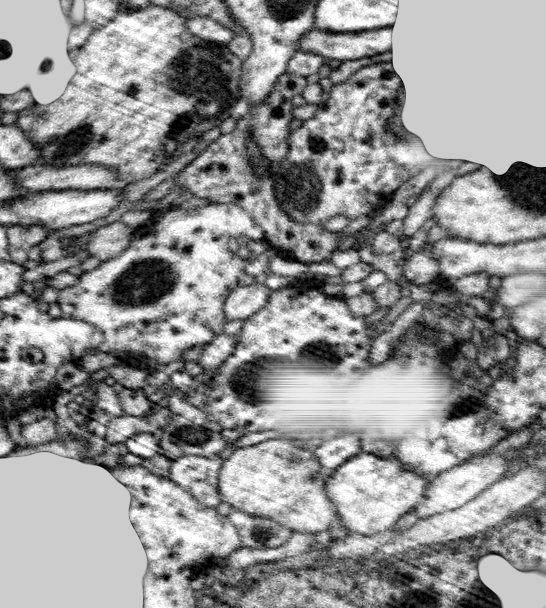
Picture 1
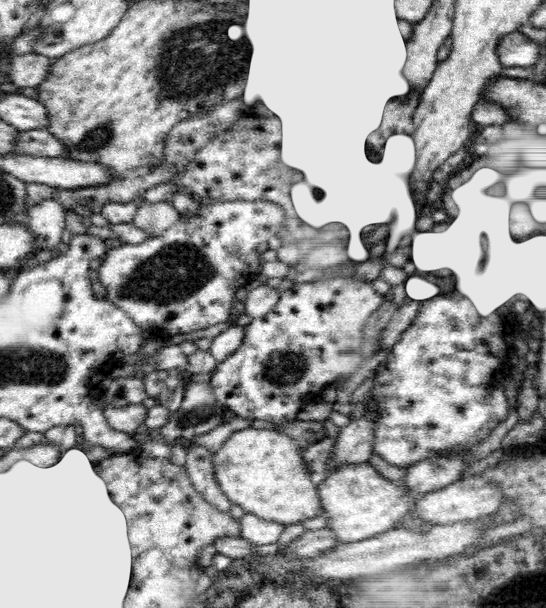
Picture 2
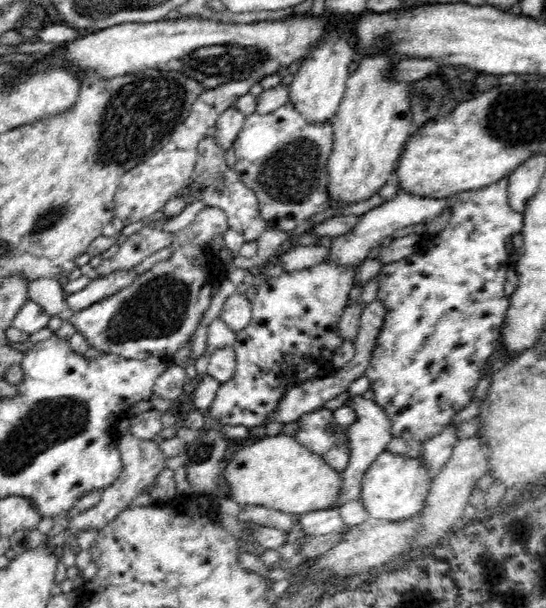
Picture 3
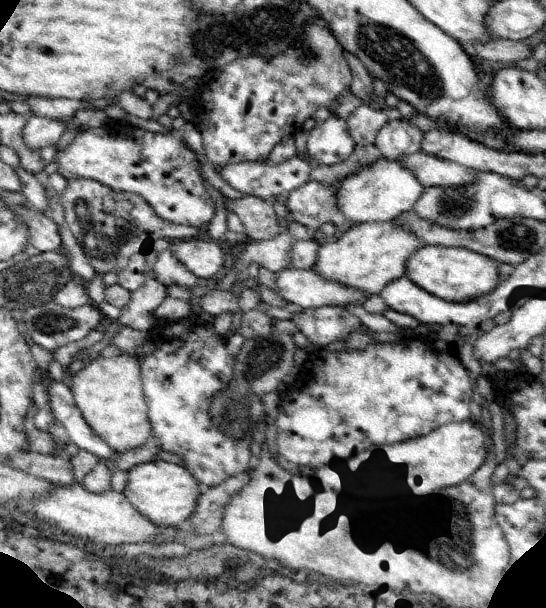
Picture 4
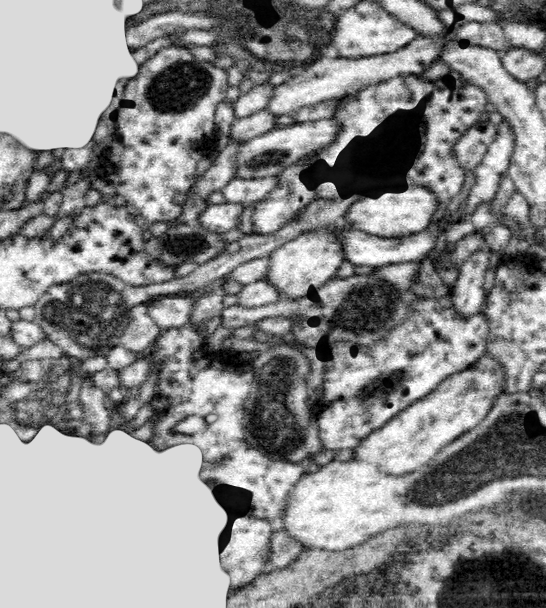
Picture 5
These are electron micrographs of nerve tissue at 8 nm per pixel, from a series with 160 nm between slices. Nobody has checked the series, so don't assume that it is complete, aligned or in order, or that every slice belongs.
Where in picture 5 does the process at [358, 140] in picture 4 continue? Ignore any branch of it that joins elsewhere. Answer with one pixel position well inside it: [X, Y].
[245, 129]

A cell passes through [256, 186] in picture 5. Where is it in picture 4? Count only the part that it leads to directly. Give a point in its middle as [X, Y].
[251, 178]

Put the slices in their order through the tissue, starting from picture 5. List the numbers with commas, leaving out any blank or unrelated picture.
5, 4, 3, 2, 1

